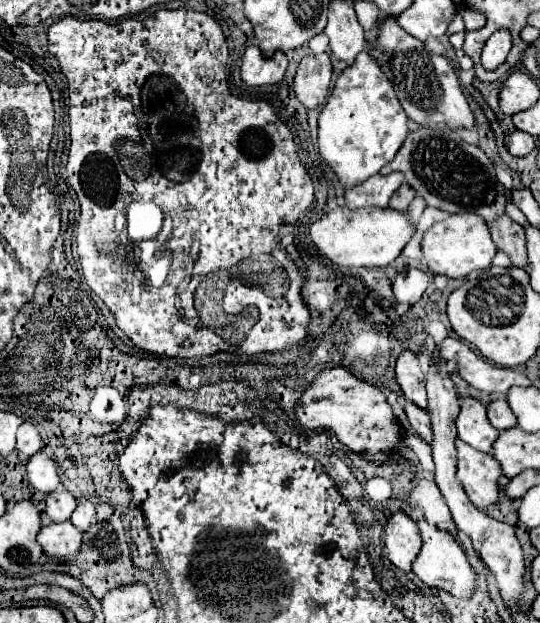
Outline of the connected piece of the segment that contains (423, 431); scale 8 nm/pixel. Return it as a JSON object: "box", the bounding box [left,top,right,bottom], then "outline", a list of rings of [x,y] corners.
{"box":[405,401,433,443],"outline":[[[409,401],[405,403],[405,413],[409,417],[409,423],[413,427],[413,431],[427,443],[433,441],[433,431],[431,431],[431,419],[427,415],[427,411],[419,409],[417,405],[411,405]]]}

